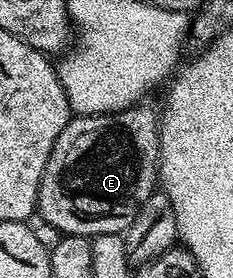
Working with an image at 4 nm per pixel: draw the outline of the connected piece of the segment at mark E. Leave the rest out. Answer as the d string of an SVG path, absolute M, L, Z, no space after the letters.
M149 101L134 103L126 111L116 111L110 115L79 115L70 118L69 124L59 133L59 137L53 143L51 157L47 161L47 169L43 169L43 177L39 181L39 193L37 194L36 214L49 227L54 227L61 235L120 235L128 231L135 221L139 209L147 201L147 197L155 194L155 188L159 183L159 160L161 158L161 128L159 126L158 108L153 108Z

